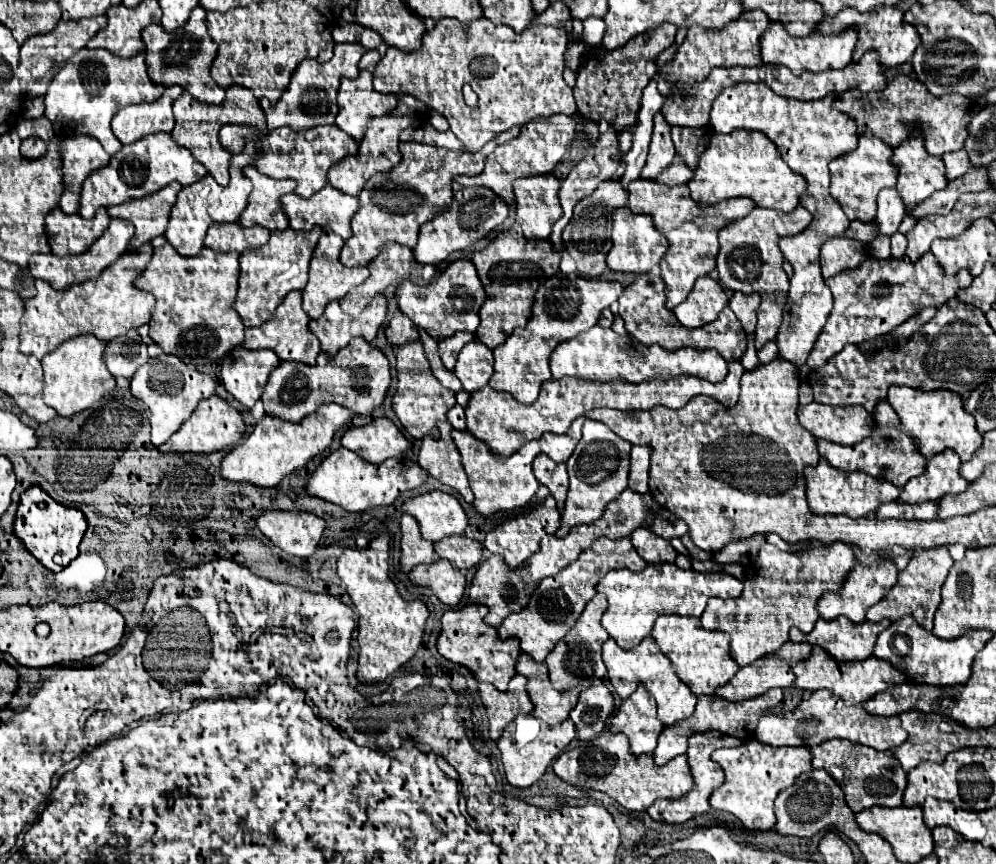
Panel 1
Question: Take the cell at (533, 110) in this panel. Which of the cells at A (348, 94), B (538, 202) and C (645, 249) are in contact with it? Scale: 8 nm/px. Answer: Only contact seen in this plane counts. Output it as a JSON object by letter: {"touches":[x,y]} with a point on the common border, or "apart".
{"A":{"touches":[386,93]},"B":"apart","C":"apart"}

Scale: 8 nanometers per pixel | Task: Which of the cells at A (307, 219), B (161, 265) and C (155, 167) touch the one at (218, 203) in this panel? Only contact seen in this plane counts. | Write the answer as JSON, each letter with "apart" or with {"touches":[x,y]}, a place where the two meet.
{"A":"apart","B":{"touches":[181,254]},"C":{"touches":[195,181]}}

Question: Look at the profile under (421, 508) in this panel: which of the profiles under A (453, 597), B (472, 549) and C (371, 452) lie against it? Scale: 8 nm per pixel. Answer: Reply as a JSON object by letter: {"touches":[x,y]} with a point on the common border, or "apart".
{"A":"apart","B":{"touches":[447,536]},"C":"apart"}

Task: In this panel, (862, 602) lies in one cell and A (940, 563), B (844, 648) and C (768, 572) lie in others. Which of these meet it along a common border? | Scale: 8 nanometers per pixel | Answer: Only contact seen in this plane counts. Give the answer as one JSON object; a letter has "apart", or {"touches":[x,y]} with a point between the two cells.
{"A":{"touches":[882,597]},"B":{"touches":[842,616]},"C":{"touches":[833,592]}}

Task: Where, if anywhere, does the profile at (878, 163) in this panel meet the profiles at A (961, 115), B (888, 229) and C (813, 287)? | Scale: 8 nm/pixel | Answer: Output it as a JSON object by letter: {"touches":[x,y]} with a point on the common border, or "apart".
{"A":{"touches":[878,137]},"B":{"touches":[877,202]},"C":{"touches":[830,179]}}

